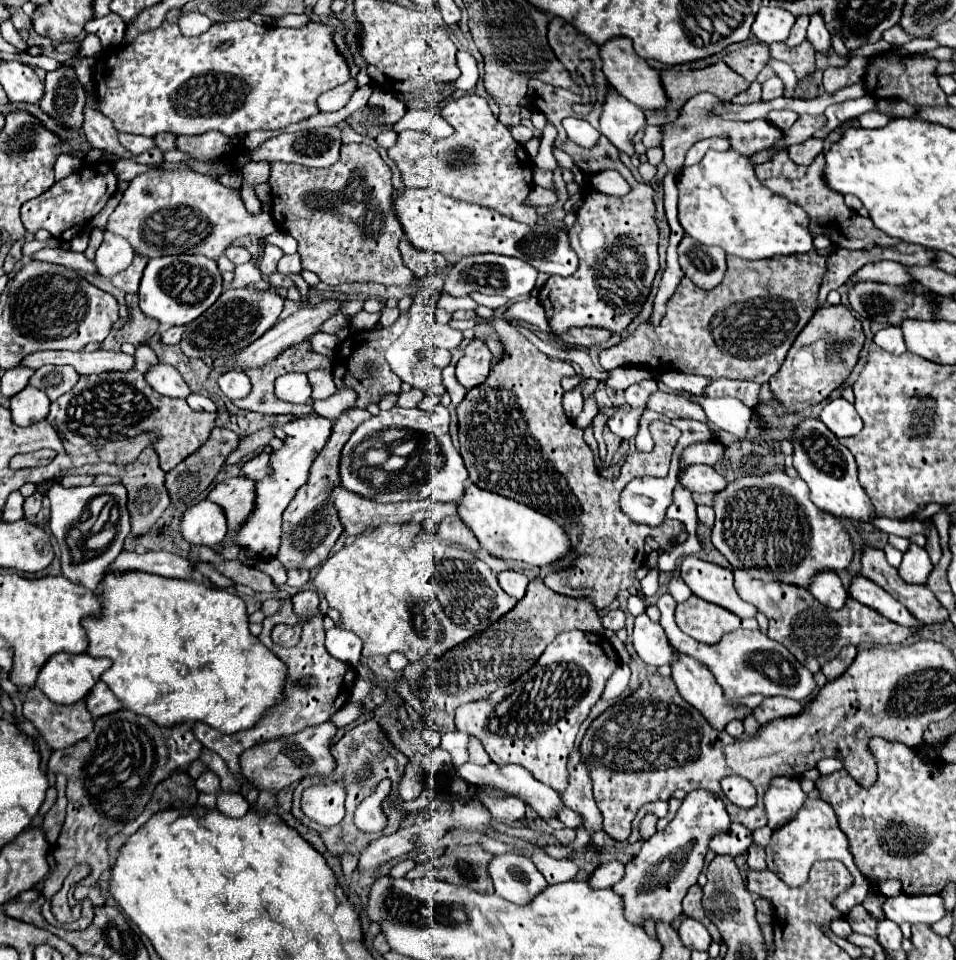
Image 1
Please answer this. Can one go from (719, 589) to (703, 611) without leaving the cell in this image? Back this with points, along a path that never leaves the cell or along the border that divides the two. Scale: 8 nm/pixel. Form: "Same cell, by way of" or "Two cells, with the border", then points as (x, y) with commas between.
Two cells, with the border (693, 594), (701, 597), (704, 601), (708, 601), (708, 603), (714, 603), (714, 605), (723, 607), (730, 613), (740, 617), (740, 619), (756, 618)

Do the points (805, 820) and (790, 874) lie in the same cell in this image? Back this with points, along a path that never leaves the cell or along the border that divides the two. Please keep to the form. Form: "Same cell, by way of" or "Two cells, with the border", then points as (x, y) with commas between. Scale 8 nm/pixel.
Same cell, by way of (798, 847)

